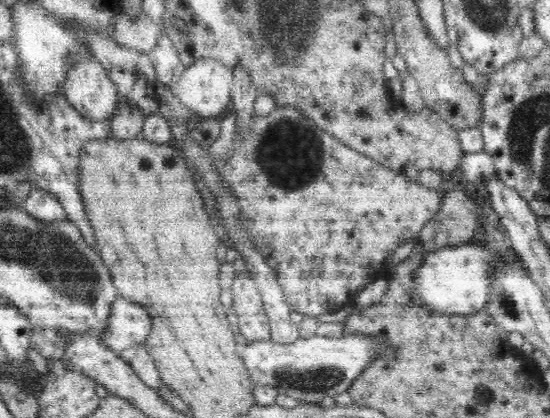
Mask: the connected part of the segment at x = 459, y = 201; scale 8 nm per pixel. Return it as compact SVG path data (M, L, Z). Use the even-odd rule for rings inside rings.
M459 188L443 192L438 212L422 227L418 234L418 244L426 251L440 250L447 246L460 246L474 241L474 232L480 227L483 218L481 202L468 198Z

